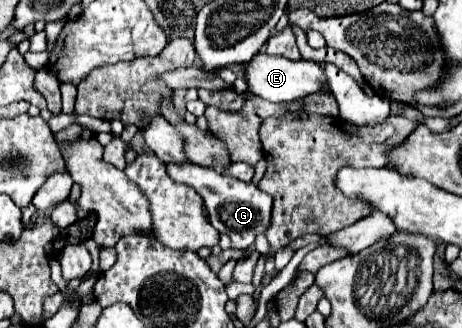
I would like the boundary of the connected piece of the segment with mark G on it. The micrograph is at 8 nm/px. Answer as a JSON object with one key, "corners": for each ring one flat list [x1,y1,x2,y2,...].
{"corners":[[170,162,166,164,166,172,174,182,192,186,204,200,204,206,210,214,210,224,218,230,230,236,232,248,242,250,248,248,254,242,254,236,260,232,266,232,270,224,270,208,272,200,268,194,258,190,254,184,246,184,242,180,236,180,232,176,224,176,216,172,214,168,206,168,194,162]]}

